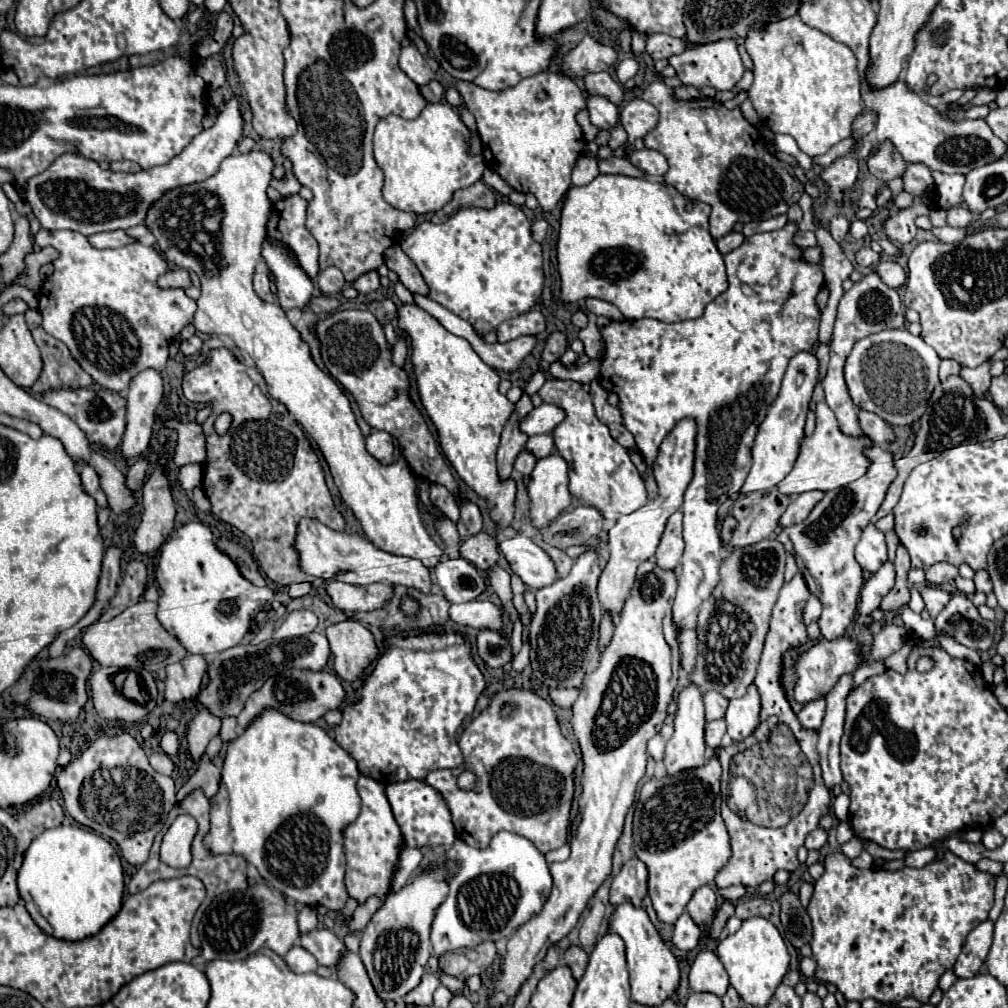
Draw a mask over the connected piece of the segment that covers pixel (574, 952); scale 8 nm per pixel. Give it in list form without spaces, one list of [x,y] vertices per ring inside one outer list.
[[[570,946],[570,948],[564,952],[564,960],[566,960],[566,964],[572,968],[574,978],[580,980],[580,976],[582,976],[584,970],[586,970],[586,964],[588,964],[588,954],[586,954],[580,946]]]

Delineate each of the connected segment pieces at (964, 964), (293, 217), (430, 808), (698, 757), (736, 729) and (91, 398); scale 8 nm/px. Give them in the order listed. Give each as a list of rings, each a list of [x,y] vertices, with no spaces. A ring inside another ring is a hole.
[[[984,920],[968,934],[962,954],[954,964],[954,974],[958,978],[972,978],[974,974],[980,972],[986,960],[986,954],[992,946],[992,928],[994,924],[990,920]]]
[[[298,194],[282,198],[274,204],[272,216],[268,220],[268,236],[274,242],[288,246],[298,264],[310,278],[318,274],[318,244],[314,236],[304,226],[306,220],[306,200]]]
[[[406,780],[406,782],[396,782],[396,784],[388,784],[386,786],[386,796],[388,802],[392,806],[394,818],[402,830],[402,838],[408,846],[446,846],[450,848],[456,840],[454,828],[452,828],[452,820],[450,820],[450,812],[448,806],[444,802],[444,798],[426,782],[422,780]]]
[[[688,684],[684,690],[680,690],[678,694],[678,710],[676,710],[676,718],[674,718],[674,736],[666,746],[666,756],[664,756],[664,764],[668,774],[676,774],[680,770],[688,770],[688,768],[696,768],[702,766],[706,762],[706,744],[704,744],[704,726],[706,726],[706,718],[704,718],[704,702],[702,702],[702,692],[696,684]]]
[[[752,684],[748,686],[744,698],[730,700],[730,706],[726,710],[728,738],[740,742],[746,736],[750,736],[758,726],[758,714],[760,714],[760,694],[758,688]]]
[[[60,388],[60,390],[50,390],[44,394],[44,402],[58,408],[60,412],[68,414],[80,430],[86,434],[86,438],[94,444],[102,444],[108,450],[114,450],[126,428],[126,398],[118,392],[110,392],[104,388]]]

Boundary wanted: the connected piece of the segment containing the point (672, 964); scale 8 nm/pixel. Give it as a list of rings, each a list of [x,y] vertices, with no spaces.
[[[628,902],[618,904],[610,916],[608,932],[616,934],[624,940],[626,946],[626,960],[630,972],[630,986],[632,986],[632,1000],[644,1006],[660,1006],[668,996],[676,992],[680,986],[680,964],[670,946],[660,938],[654,924],[650,922],[648,914],[642,908],[636,908]]]

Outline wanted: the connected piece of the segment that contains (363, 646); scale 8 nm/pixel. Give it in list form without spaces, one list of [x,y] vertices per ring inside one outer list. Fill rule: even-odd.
[[[338,622],[326,628],[326,638],[334,656],[334,670],[346,682],[358,680],[368,664],[376,662],[380,656],[372,632],[360,622]]]

